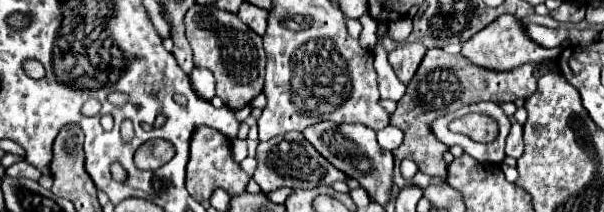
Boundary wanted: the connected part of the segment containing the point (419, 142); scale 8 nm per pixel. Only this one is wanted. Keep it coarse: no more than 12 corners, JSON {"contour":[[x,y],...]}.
{"contour":[[429,49],[397,101],[391,125],[405,133],[397,159],[447,179],[429,125],[479,101],[527,99],[535,69],[499,73],[463,55]]}

